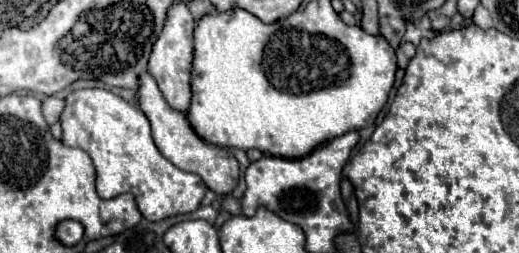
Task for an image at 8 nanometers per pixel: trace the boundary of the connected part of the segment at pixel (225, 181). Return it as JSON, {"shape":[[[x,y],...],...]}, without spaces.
{"shape":[[[143,72],[139,76],[139,88],[135,90],[135,96],[137,96],[137,106],[143,110],[143,114],[147,116],[147,120],[151,124],[151,136],[155,140],[155,146],[167,160],[171,160],[177,168],[181,168],[185,172],[199,174],[203,178],[203,182],[207,184],[207,188],[211,188],[215,194],[229,194],[237,186],[239,162],[235,160],[235,156],[227,148],[205,144],[189,126],[187,116],[167,104],[155,78],[149,72]]]}

